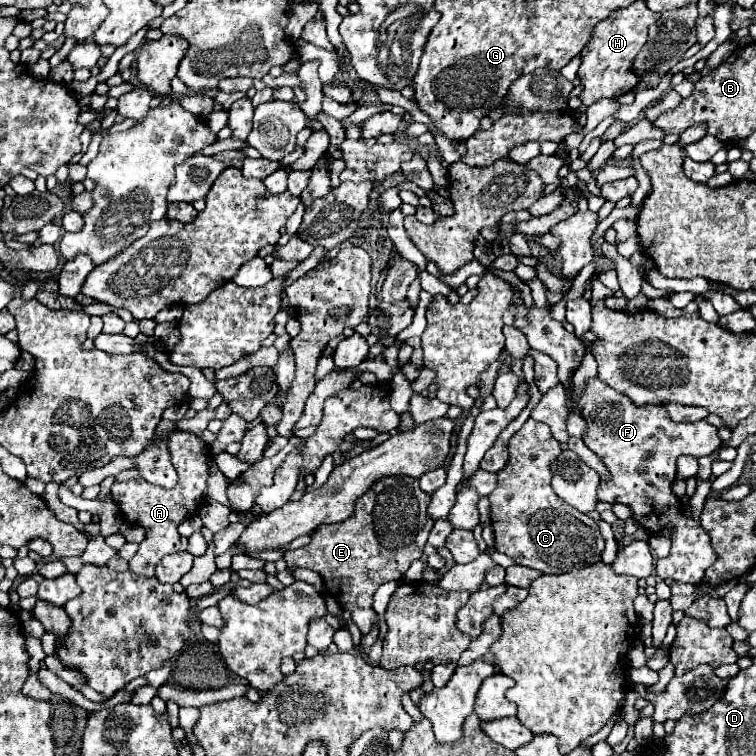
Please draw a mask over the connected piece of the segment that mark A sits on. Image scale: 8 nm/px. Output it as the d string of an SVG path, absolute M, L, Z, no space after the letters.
M175 430L173 434L169 434L167 446L169 446L169 452L171 452L171 462L173 462L173 466L179 474L179 482L177 482L175 488L167 490L167 488L161 488L161 486L151 486L143 478L141 480L129 480L129 482L115 482L111 486L111 496L117 502L123 520L127 524L135 524L135 526L141 526L145 530L145 540L139 544L139 550L135 554L135 558L129 560L129 570L135 572L135 574L143 574L143 576L155 576L155 566L159 564L159 560L165 554L171 554L171 552L179 550L179 538L181 536L179 536L177 528L187 516L193 516L203 506L205 490L207 490L207 478L211 476L211 472L209 472L209 446L199 436L195 436L191 432L185 432L185 430Z

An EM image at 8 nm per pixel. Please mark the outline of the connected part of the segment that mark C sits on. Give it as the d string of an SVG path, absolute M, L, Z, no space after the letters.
M527 420L519 432L515 432L509 440L509 460L503 470L497 472L497 488L489 494L491 500L491 524L495 532L495 548L509 558L515 560L515 564L535 568L543 574L563 574L571 570L579 570L583 566L595 564L601 560L601 554L605 550L605 542L601 538L599 526L595 520L575 508L571 508L565 500L561 500L553 488L551 488L551 462L559 458L561 444L551 436L549 428L545 424L539 424L535 420Z

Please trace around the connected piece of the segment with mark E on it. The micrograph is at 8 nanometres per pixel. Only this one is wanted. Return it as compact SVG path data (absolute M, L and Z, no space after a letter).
M409 476L383 478L357 500L349 520L323 524L313 532L311 544L299 550L287 550L283 554L287 568L315 570L343 612L349 612L361 634L367 634L381 622L373 610L375 590L389 580L401 580L411 562L423 556L427 536L433 528L433 522L425 514L427 504L429 494L419 488L419 480Z

